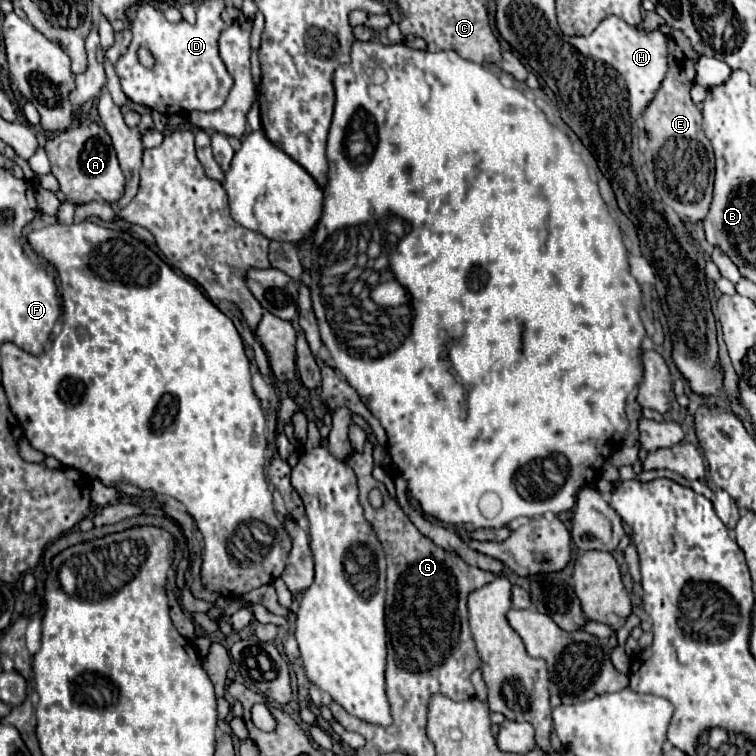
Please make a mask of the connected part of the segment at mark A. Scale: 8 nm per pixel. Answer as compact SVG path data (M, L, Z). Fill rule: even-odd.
M95 122L71 126L49 138L45 144L45 152L51 162L51 172L61 184L61 192L65 194L67 202L71 202L73 206L87 204L91 200L113 204L121 198L125 178L119 168L111 138L103 126Z

